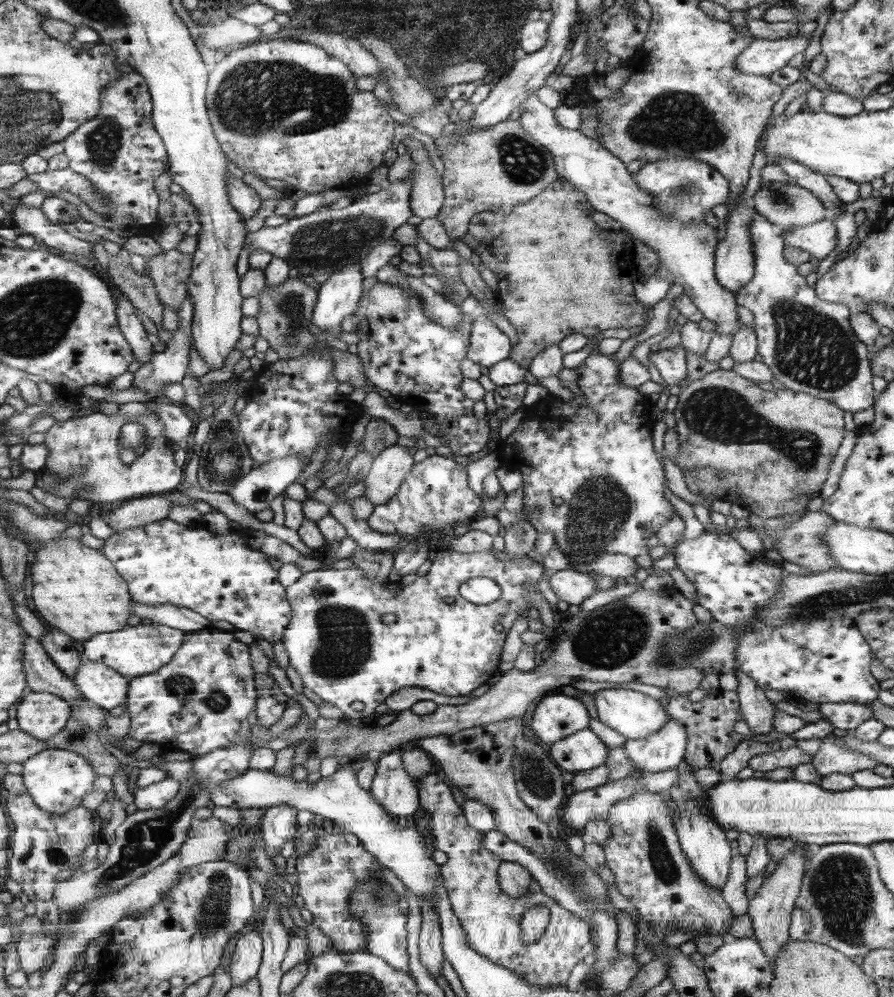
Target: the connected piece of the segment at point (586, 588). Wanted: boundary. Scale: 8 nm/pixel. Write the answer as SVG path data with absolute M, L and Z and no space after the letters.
M573 569L551 573L550 587L559 601L568 602L570 605L580 605L598 591L590 575L578 573Z

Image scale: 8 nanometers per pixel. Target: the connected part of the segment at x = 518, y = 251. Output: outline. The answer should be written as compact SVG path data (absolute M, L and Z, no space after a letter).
M559 176L558 180L551 185L550 188L544 189L538 196L532 198L529 203L523 203L516 206L510 214L500 214L500 212L482 212L476 214L471 219L471 223L467 233L461 236L459 240L465 242L473 252L477 252L483 262L490 270L492 270L498 280L498 289L496 295L498 300L503 304L503 314L511 322L517 332L517 338L513 341L512 353L509 359L513 362L526 367L532 364L533 359L537 357L542 350L550 347L553 344L560 344L560 342L574 332L582 332L586 338L591 340L600 334L602 330L610 330L610 328L638 328L644 324L644 317L652 313L652 306L644 306L640 304L634 296L634 283L642 276L636 270L634 262L632 262L632 246L634 241L626 242L626 237L621 231L613 231L612 229L602 229L592 220L593 208L581 190L578 190L573 184L568 182L565 178Z

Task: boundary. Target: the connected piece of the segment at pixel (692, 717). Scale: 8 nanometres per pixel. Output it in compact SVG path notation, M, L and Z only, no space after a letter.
M720 687L708 689L708 694L700 702L692 702L685 695L670 698L666 710L669 718L681 722L688 735L688 747L685 761L692 768L717 768L718 763L730 754L745 738L734 729L734 723L739 720L739 699L734 690L721 690Z

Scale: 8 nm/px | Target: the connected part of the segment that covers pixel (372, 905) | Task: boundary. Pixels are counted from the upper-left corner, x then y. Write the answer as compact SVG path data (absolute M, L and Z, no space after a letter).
M366 881L361 887L353 890L352 900L349 902L349 909L353 911L353 917L360 918L365 929L369 931L365 951L385 959L396 970L410 972L410 966L408 966L410 958L406 952L406 916L402 914L398 904L378 906L374 892L376 892L374 882Z

